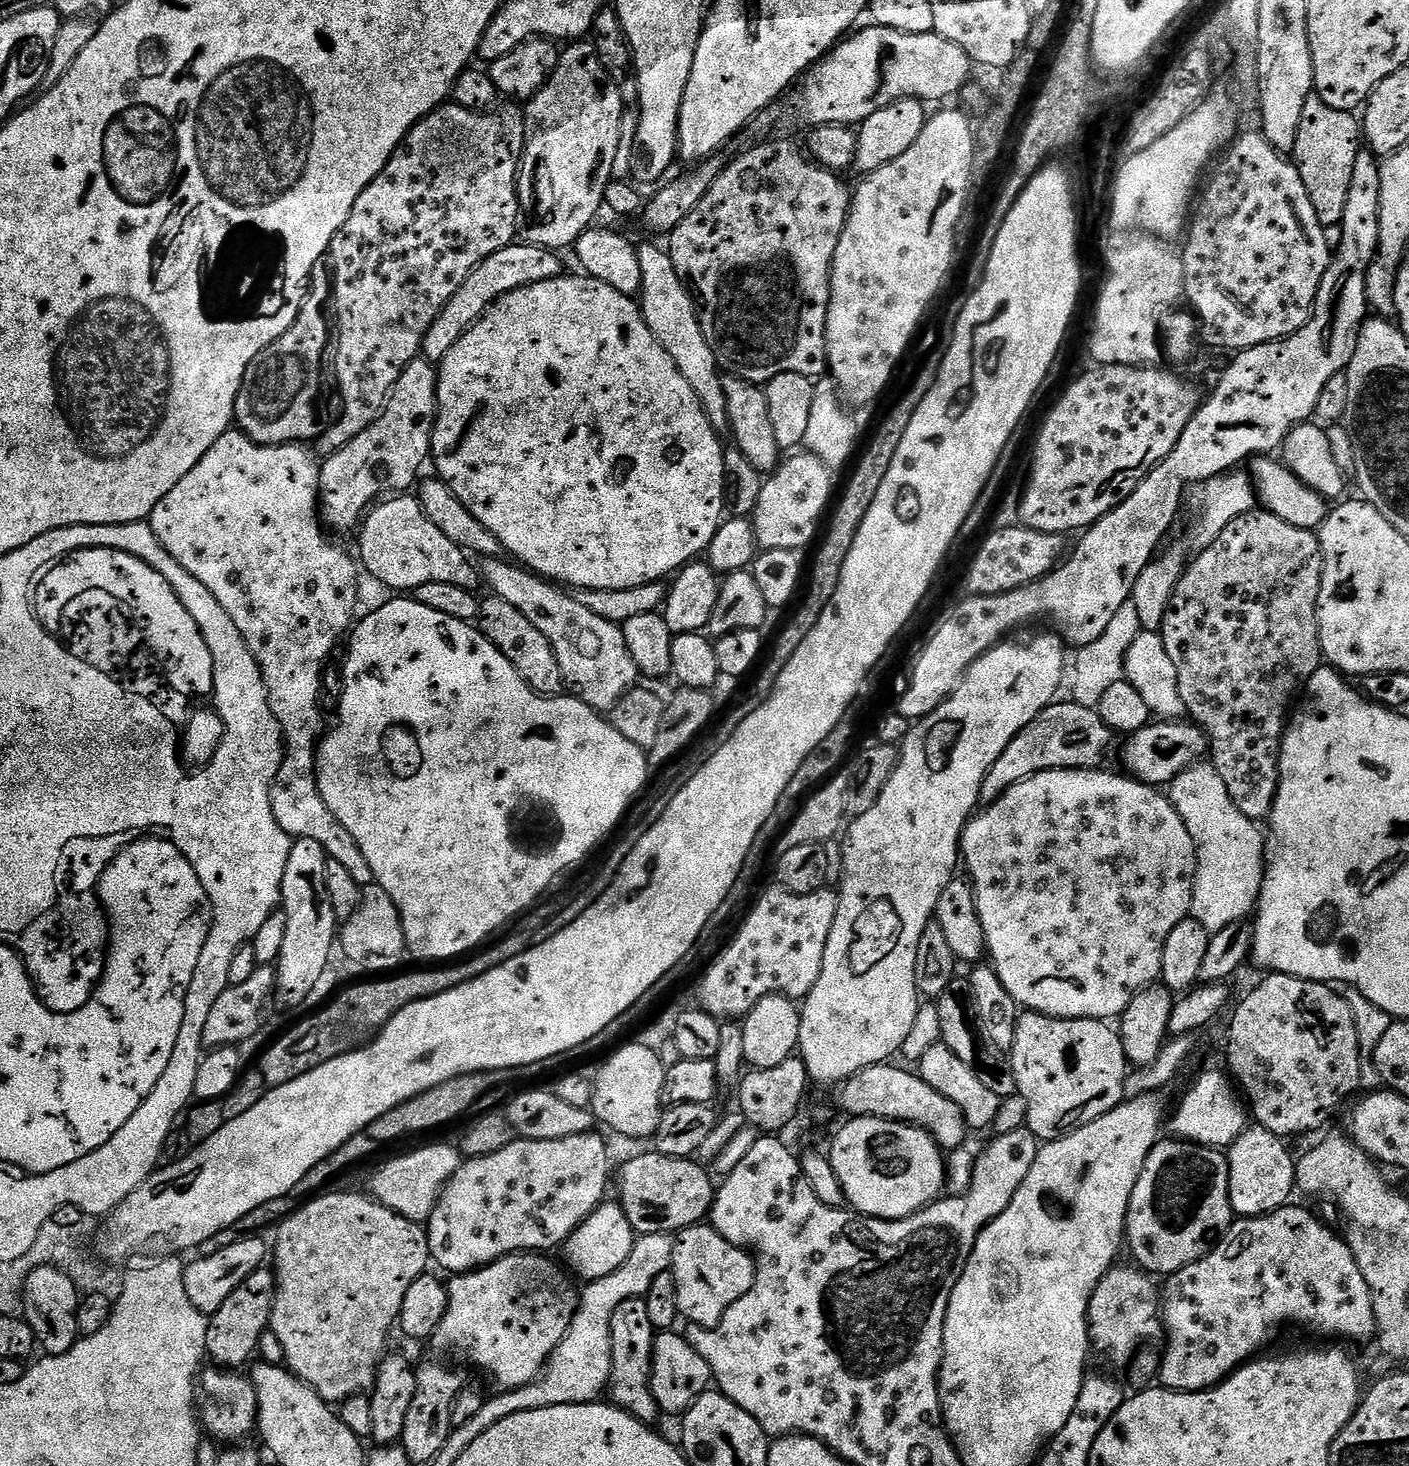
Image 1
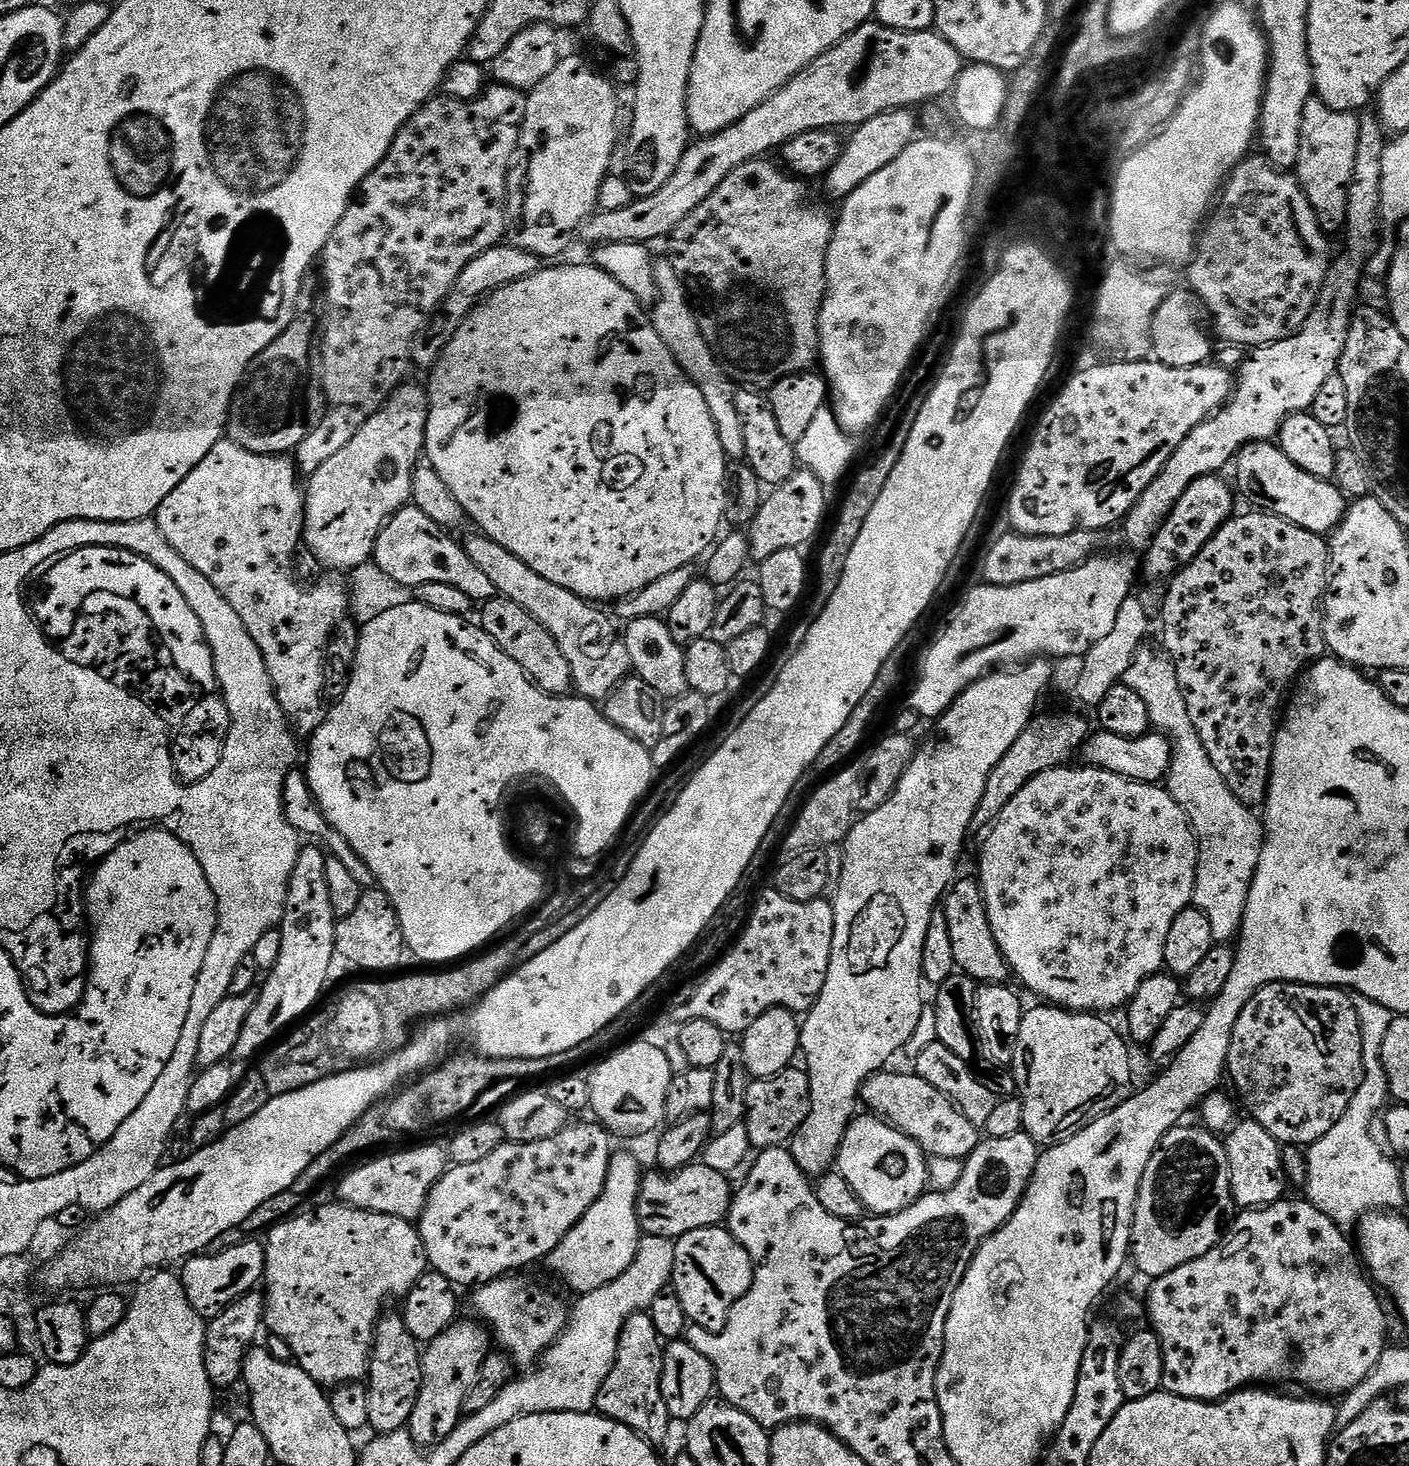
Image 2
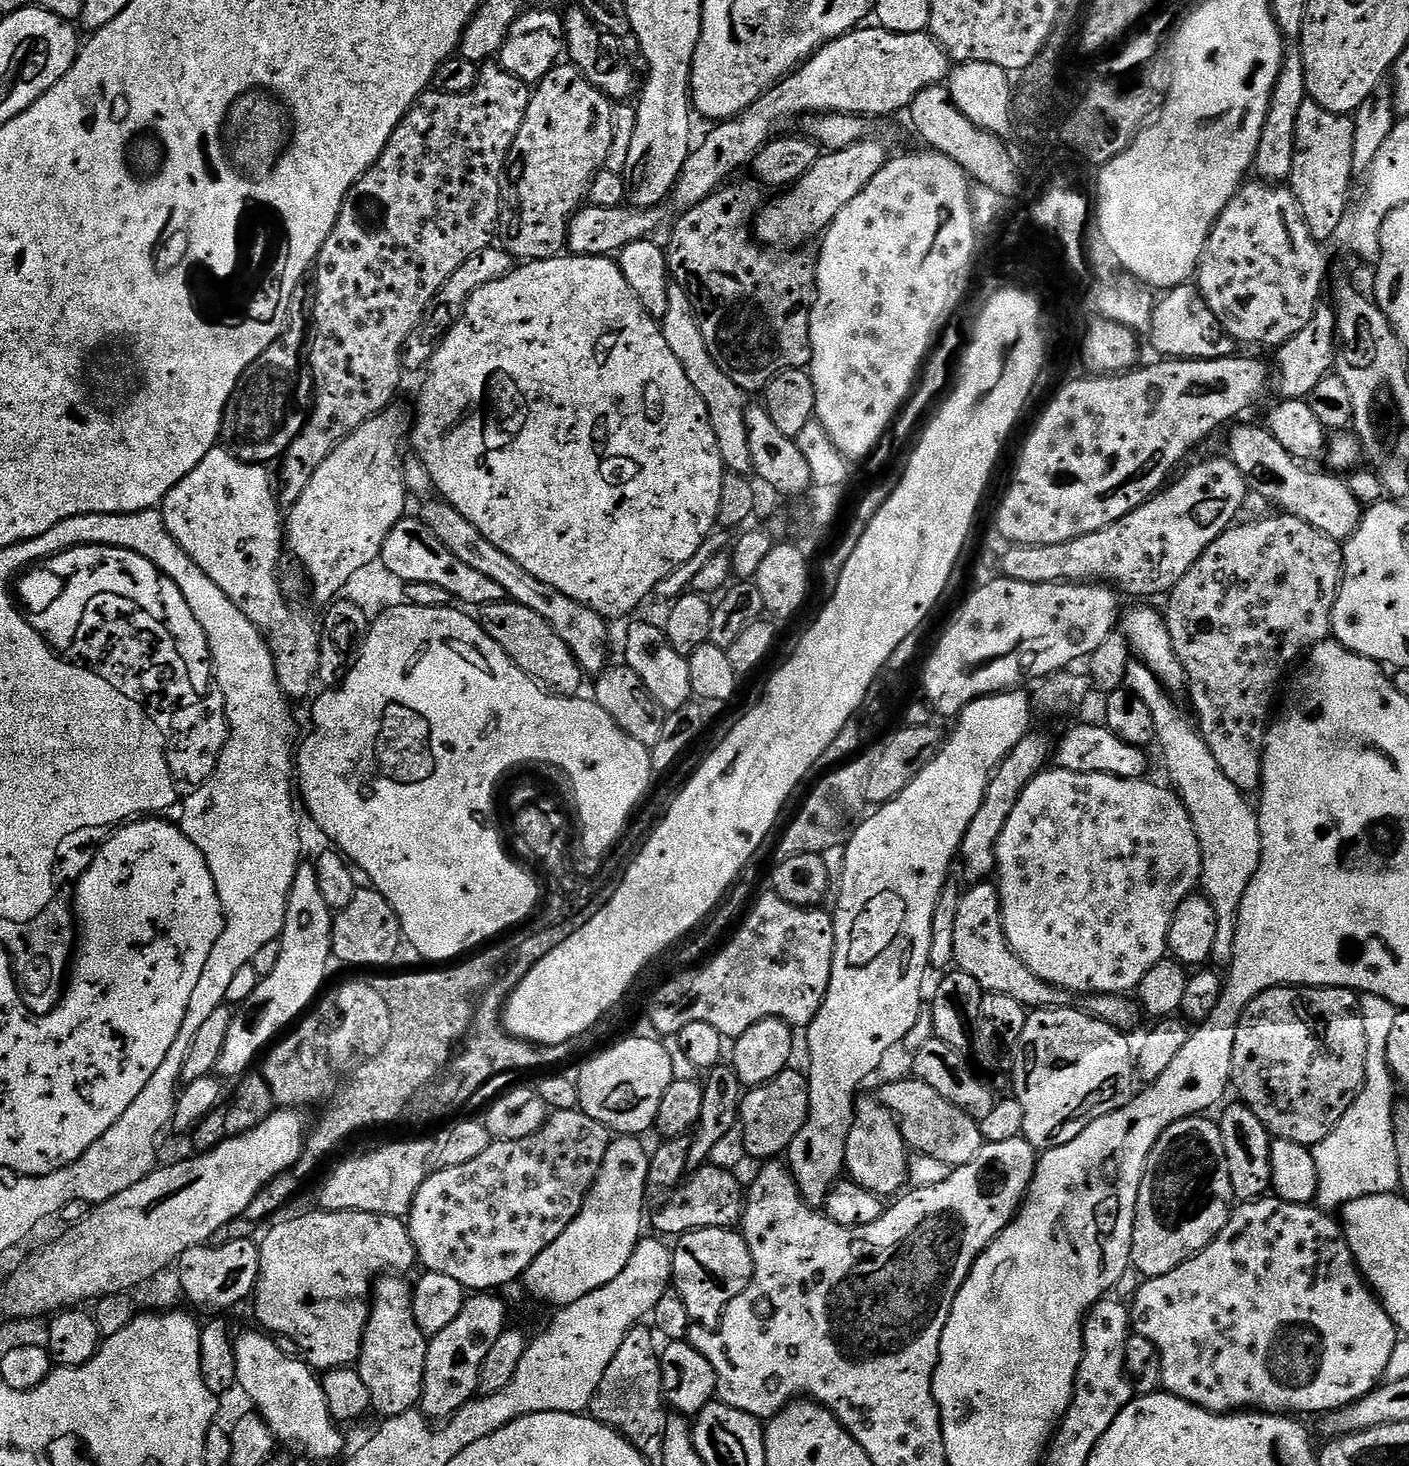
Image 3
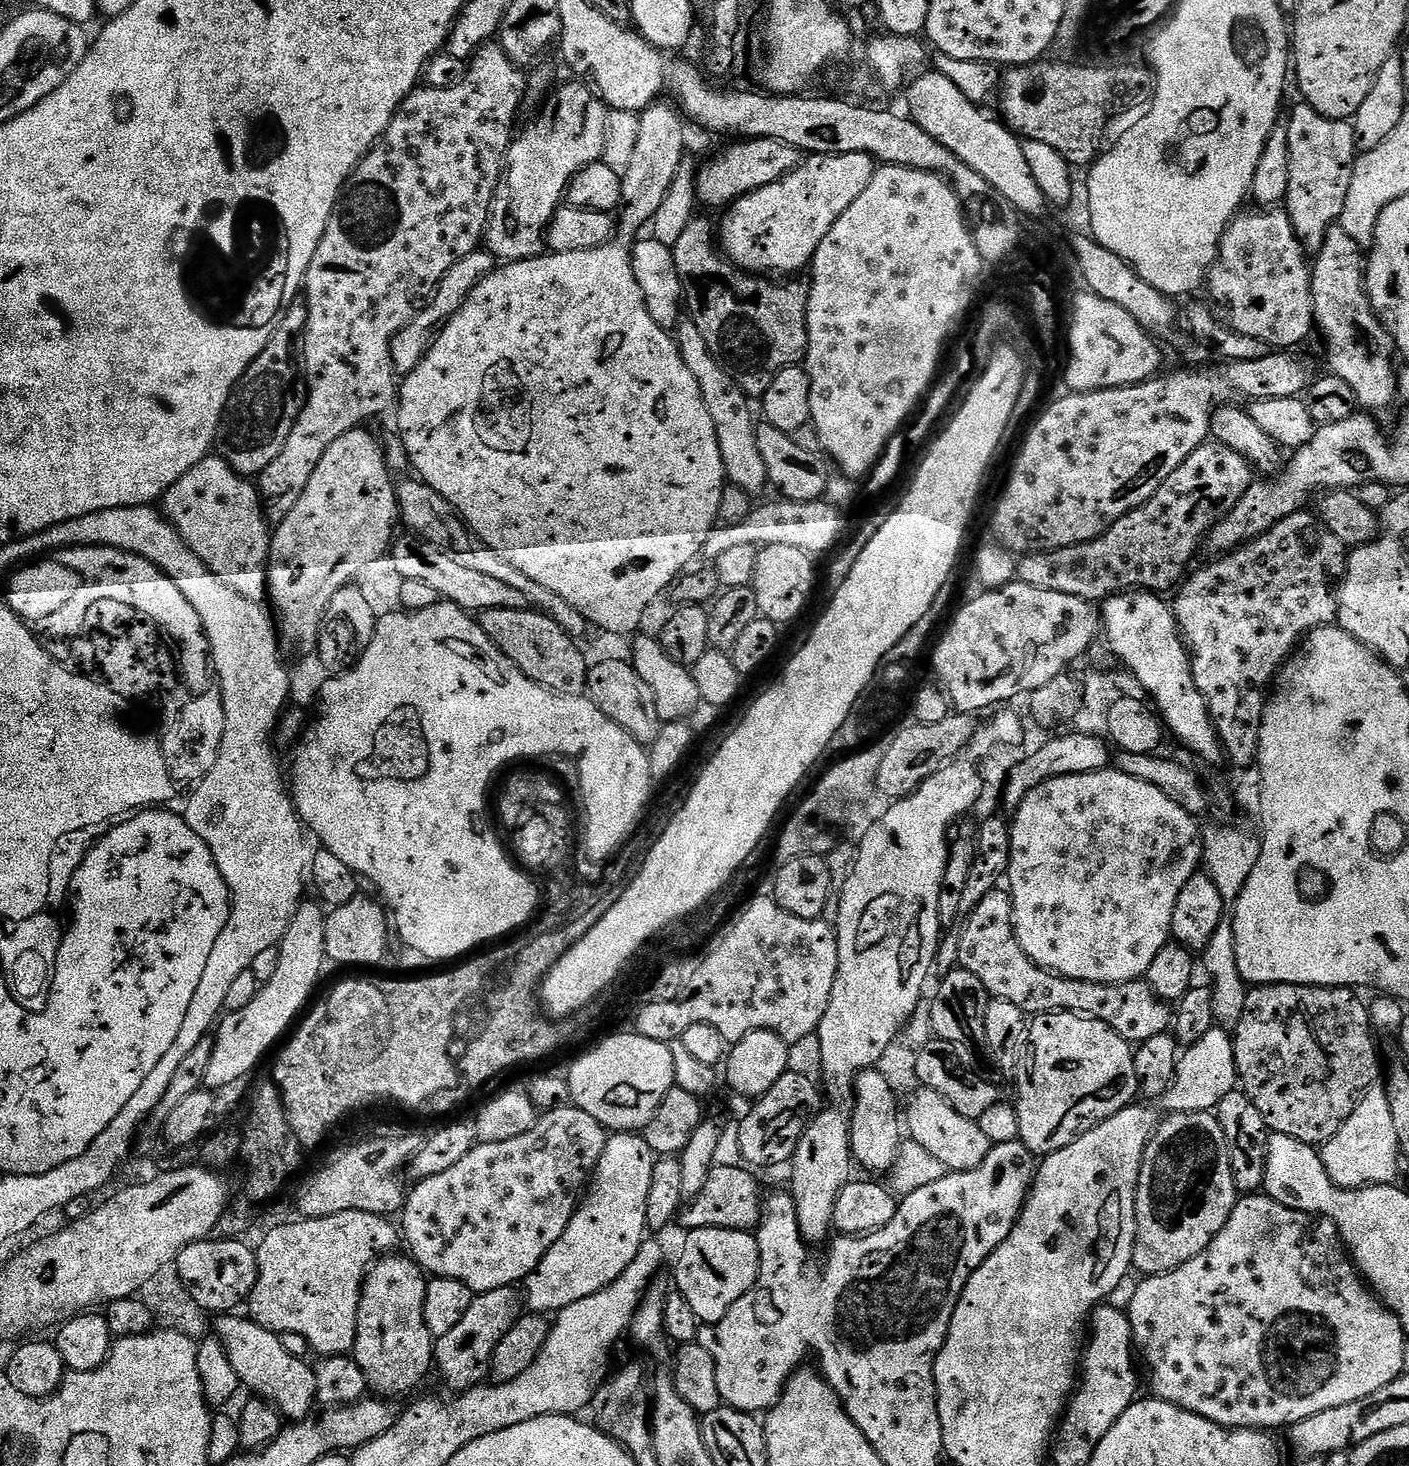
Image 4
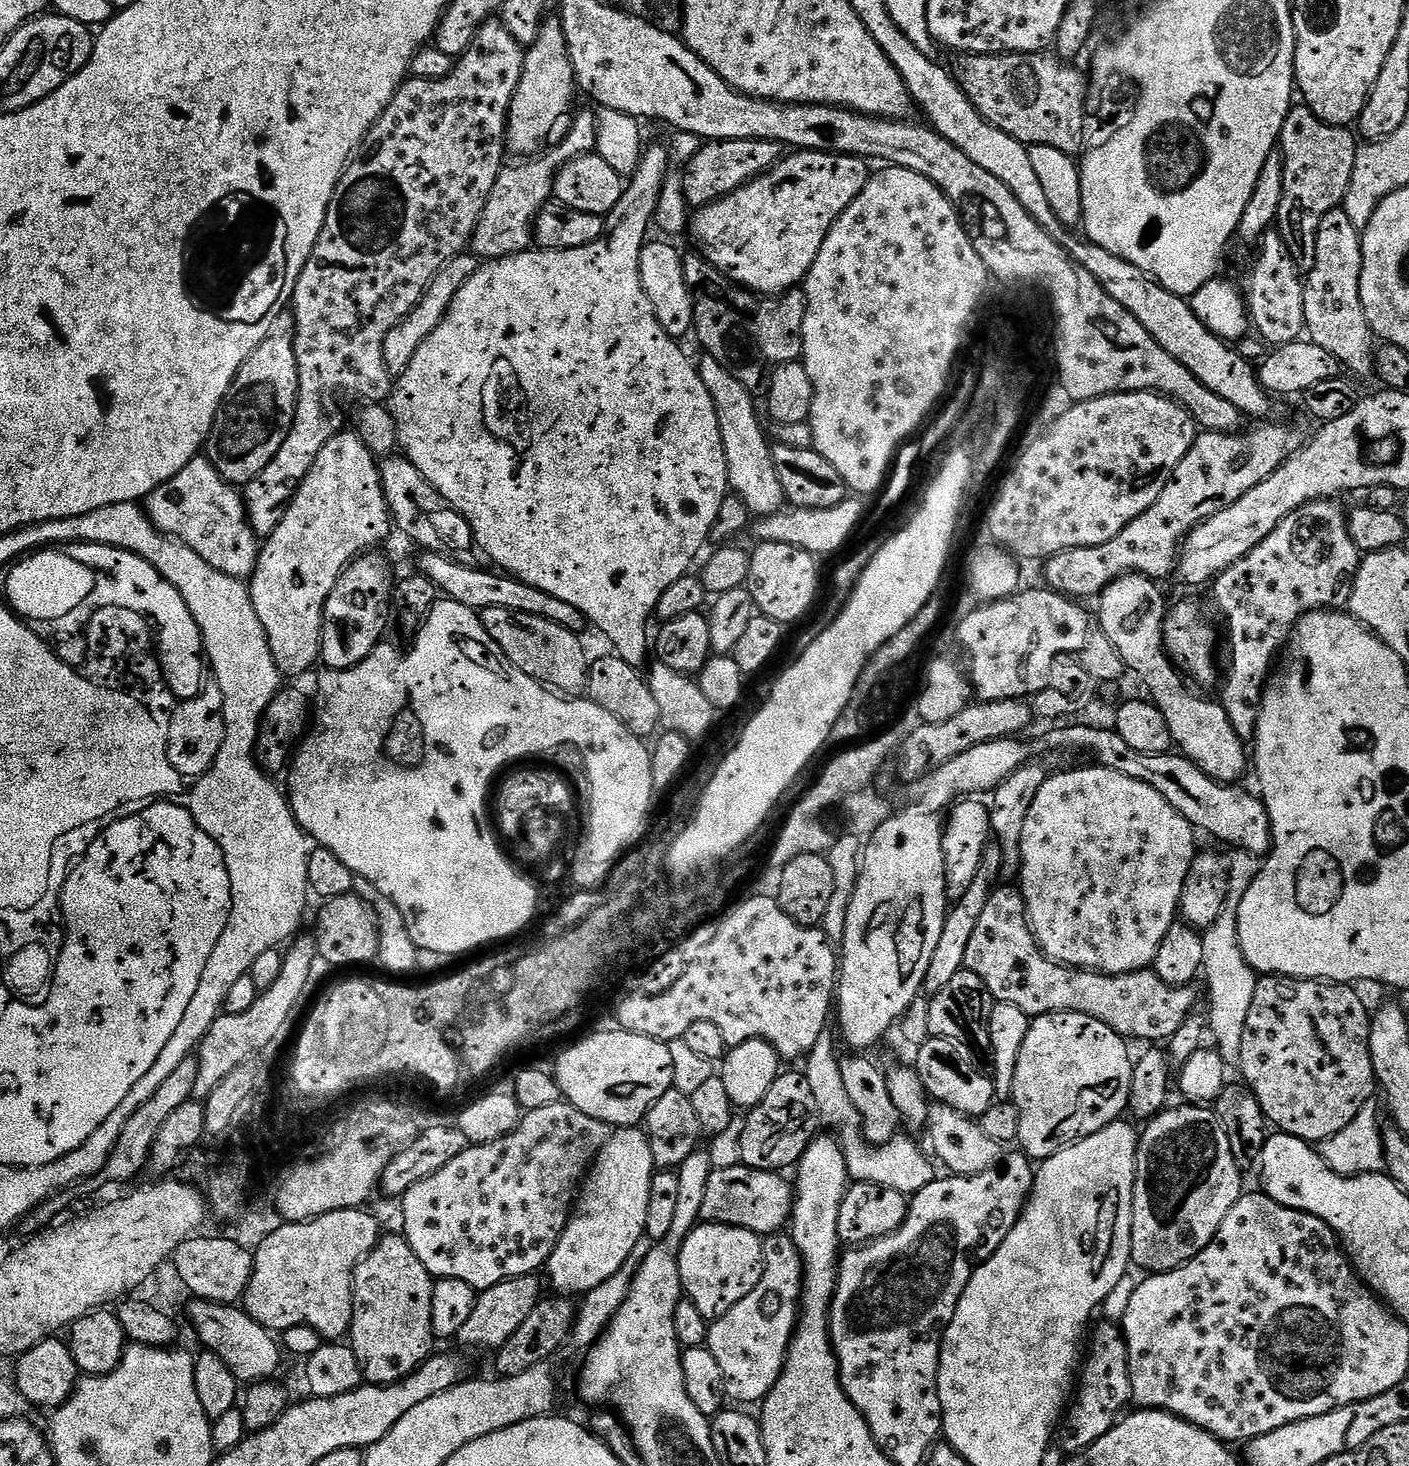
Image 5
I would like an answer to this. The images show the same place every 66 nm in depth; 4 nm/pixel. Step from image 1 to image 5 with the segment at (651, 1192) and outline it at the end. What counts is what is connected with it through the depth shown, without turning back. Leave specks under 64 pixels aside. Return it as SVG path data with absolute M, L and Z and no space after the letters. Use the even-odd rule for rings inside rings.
M742 1163L729 1169L713 1168L710 1182L706 1182L706 1195L702 1202L701 1221L705 1224L725 1224L750 1230L762 1238L780 1233L789 1227L792 1218L794 1188L784 1181L779 1172L748 1168Z

